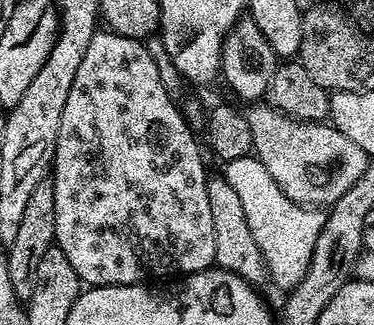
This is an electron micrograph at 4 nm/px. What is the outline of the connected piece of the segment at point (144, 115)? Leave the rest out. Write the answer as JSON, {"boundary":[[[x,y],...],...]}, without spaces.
{"boundary":[[[95,31],[84,60],[72,79],[72,91],[68,91],[68,103],[64,103],[64,115],[60,115],[60,131],[54,144],[52,178],[55,185],[55,235],[56,248],[64,251],[72,271],[76,271],[79,282],[95,287],[134,287],[146,283],[149,277],[177,278],[179,275],[199,273],[214,265],[216,255],[216,231],[212,231],[212,207],[208,207],[208,172],[202,162],[202,149],[194,138],[195,130],[187,124],[183,110],[170,98],[162,73],[154,62],[154,57],[136,37],[125,37],[109,31]]]}

